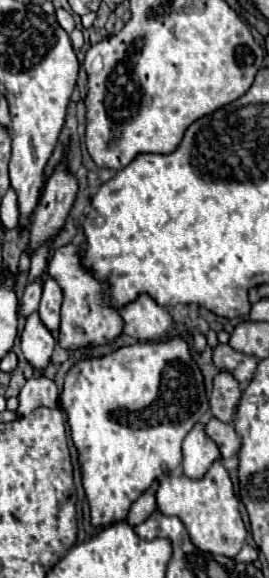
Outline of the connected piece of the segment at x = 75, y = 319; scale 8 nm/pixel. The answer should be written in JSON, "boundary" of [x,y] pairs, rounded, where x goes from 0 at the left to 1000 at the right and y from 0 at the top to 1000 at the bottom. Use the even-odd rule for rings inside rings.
{"boundary":[[[238,426],[216,429],[201,446],[186,450],[178,460],[186,478],[216,488],[230,498],[230,557],[223,557],[223,581],[216,595],[245,606],[305,606],[327,599],[387,599],[416,595],[461,567],[454,547],[409,533],[409,526],[379,512],[379,495],[372,488],[297,457],[297,436],[275,426]]]}

